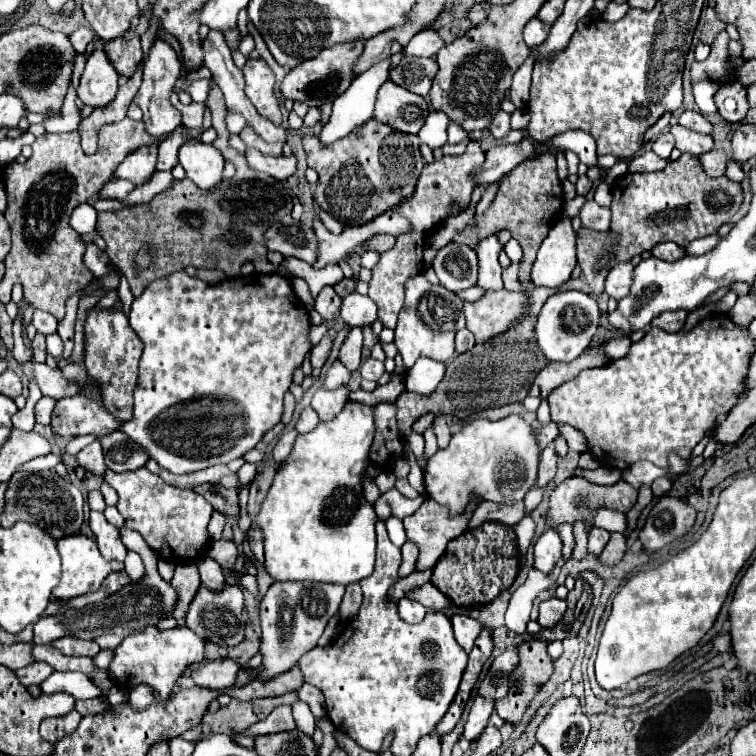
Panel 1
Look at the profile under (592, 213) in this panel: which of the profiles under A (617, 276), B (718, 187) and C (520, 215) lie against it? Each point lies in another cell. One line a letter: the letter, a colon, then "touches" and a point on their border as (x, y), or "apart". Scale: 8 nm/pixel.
A: apart
B: touches (598, 230)
C: apart

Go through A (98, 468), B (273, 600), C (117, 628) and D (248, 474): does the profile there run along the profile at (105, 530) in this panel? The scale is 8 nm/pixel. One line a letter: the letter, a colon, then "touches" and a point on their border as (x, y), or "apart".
A: apart
B: apart
C: touches (122, 540)
D: apart

